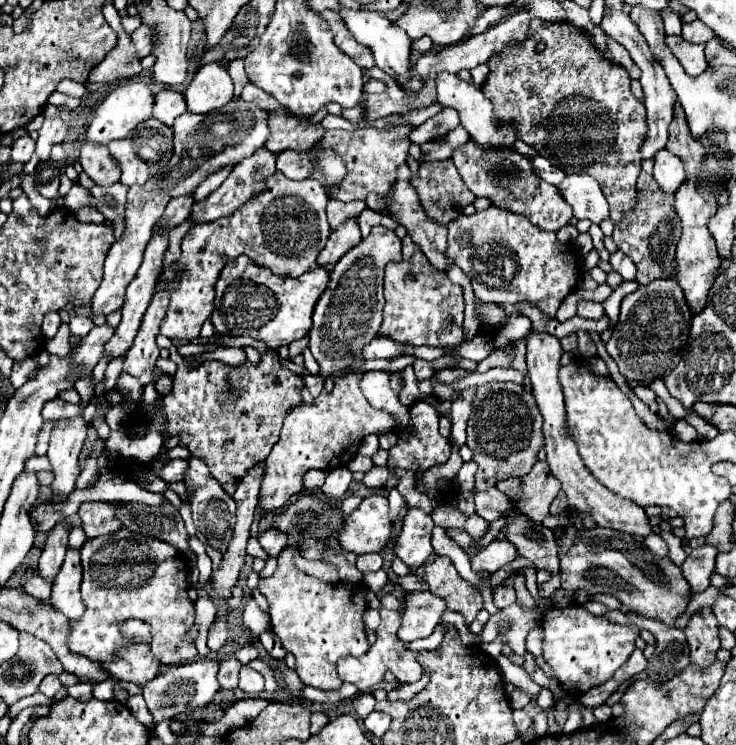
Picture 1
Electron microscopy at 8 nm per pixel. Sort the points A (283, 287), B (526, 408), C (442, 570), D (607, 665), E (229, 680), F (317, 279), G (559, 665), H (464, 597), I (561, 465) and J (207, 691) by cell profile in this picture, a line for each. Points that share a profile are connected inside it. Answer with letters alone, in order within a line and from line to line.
A F
B
C H
D G
E
I
J

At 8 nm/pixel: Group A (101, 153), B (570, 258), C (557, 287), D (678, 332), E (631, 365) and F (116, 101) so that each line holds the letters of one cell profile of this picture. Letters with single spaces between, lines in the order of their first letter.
A
B C
D E
F

